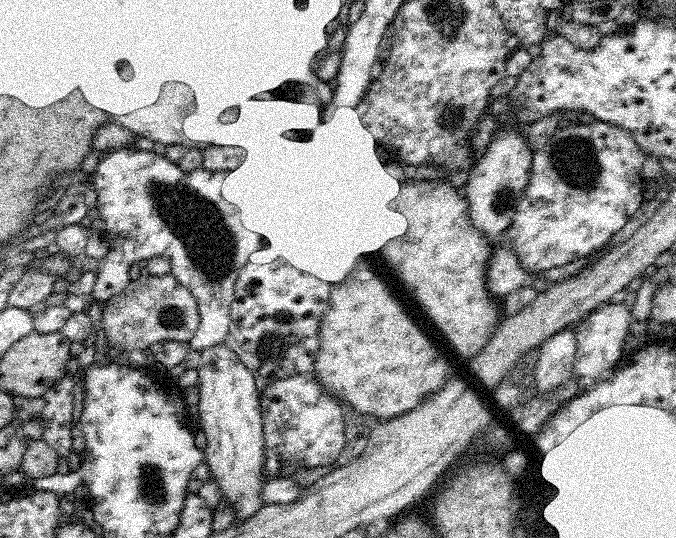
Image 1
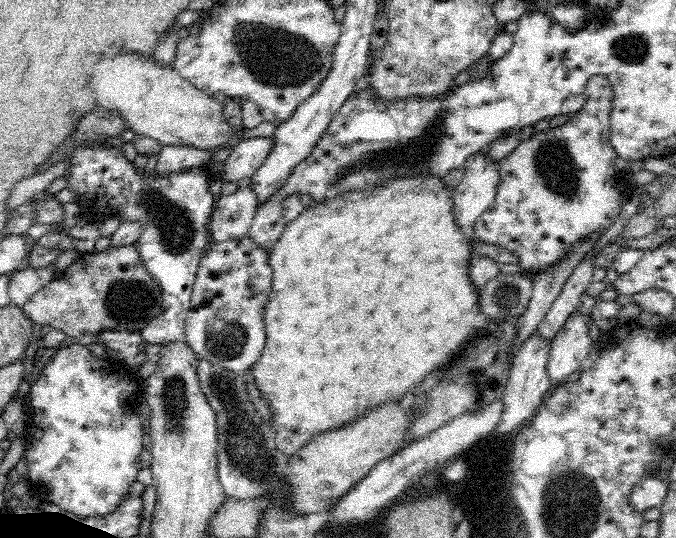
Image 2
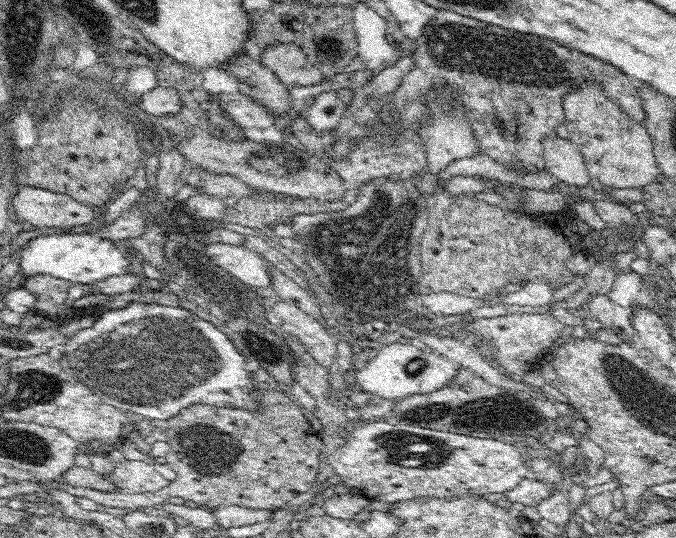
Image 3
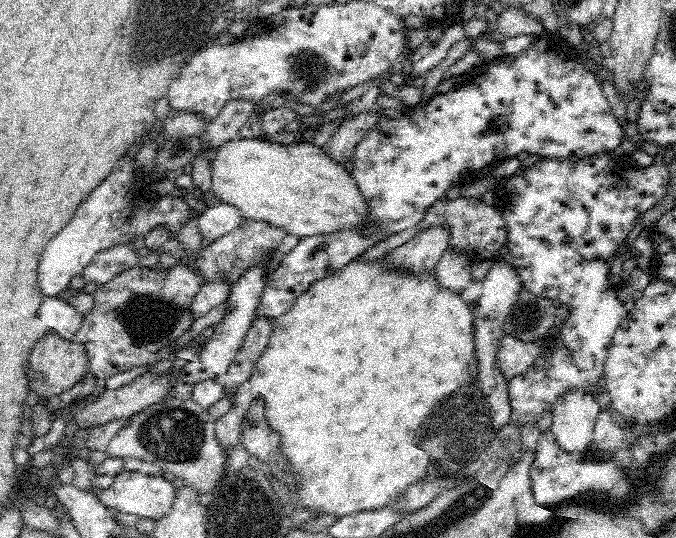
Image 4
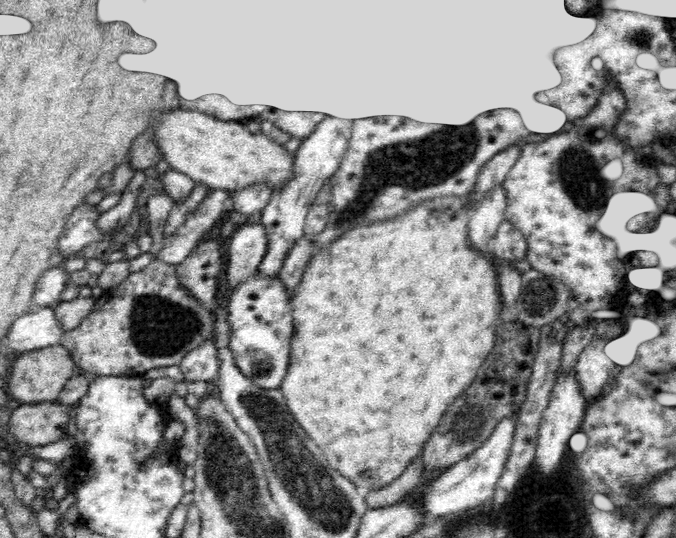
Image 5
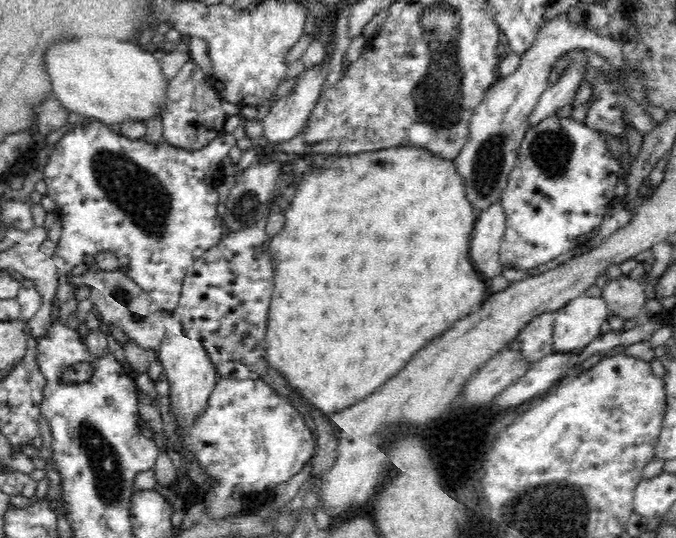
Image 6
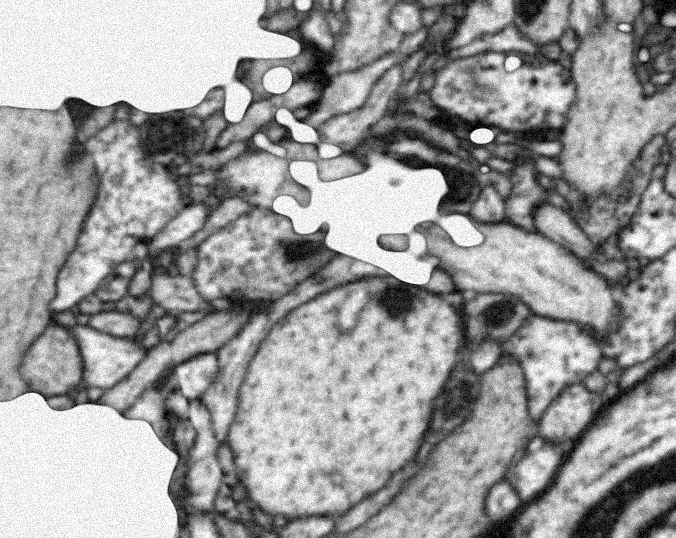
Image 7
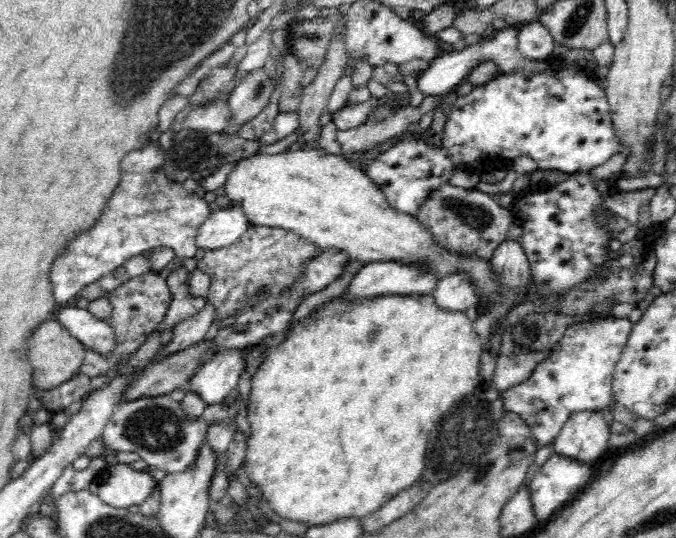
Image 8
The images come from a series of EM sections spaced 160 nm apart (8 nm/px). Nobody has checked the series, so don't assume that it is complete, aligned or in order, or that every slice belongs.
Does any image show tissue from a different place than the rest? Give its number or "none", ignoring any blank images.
3

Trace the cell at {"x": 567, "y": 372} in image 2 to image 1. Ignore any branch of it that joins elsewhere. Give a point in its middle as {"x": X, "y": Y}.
{"x": 600, "y": 340}

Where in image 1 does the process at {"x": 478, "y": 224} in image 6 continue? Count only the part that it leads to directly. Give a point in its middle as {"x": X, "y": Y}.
{"x": 504, "y": 278}

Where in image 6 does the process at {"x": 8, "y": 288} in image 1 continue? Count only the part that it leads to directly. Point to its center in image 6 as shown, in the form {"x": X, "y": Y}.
{"x": 36, "y": 260}

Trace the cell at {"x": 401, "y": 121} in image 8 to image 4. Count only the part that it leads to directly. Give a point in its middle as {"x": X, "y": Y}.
{"x": 341, "y": 146}

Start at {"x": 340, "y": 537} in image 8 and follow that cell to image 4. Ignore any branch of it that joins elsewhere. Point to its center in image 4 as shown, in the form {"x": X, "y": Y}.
{"x": 362, "y": 526}

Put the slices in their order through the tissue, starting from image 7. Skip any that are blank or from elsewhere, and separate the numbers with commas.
7, 8, 4, 5, 2, 1, 6

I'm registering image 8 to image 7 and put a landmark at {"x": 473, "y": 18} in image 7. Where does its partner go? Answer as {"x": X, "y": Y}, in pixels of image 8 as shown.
{"x": 506, "y": 50}

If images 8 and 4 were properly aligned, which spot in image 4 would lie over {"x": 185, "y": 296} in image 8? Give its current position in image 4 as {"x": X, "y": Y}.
{"x": 176, "y": 293}

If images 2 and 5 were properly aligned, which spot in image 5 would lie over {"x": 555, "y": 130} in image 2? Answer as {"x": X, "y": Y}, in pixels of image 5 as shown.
{"x": 574, "y": 123}

